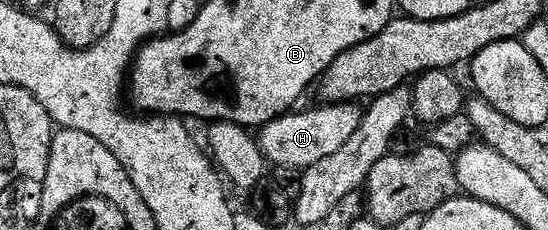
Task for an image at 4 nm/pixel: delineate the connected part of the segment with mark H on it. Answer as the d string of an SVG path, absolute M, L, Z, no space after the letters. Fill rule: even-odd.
M352 101L321 104L318 110L305 110L302 114L290 112L260 127L259 143L261 151L265 153L266 163L304 172L319 164L319 160L339 152L339 148L343 148L343 144L347 144L347 140L351 140L351 136L361 127L363 110L357 106L360 105Z

